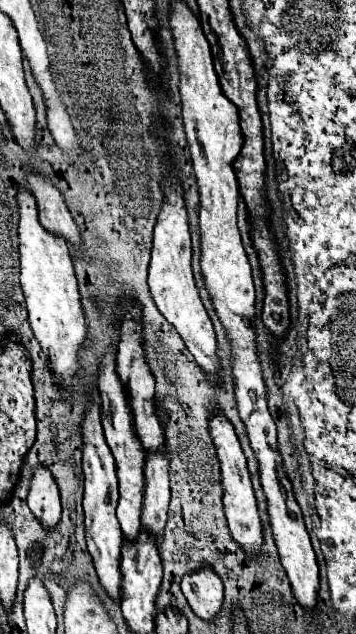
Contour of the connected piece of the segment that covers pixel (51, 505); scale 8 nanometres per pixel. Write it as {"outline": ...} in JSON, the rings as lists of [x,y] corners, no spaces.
{"outline":[[[46,467],[34,469],[34,479],[28,491],[28,507],[46,531],[52,531],[60,519],[58,487]]]}

